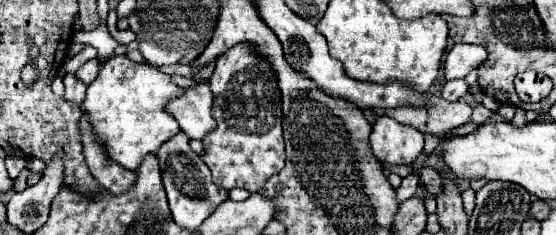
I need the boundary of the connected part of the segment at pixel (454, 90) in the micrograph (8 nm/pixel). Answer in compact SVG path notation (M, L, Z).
M449 80L449 82L445 82L445 86L443 86L443 98L445 100L451 100L451 102L455 102L455 100L459 100L461 96L465 96L467 94L467 82L465 80Z

